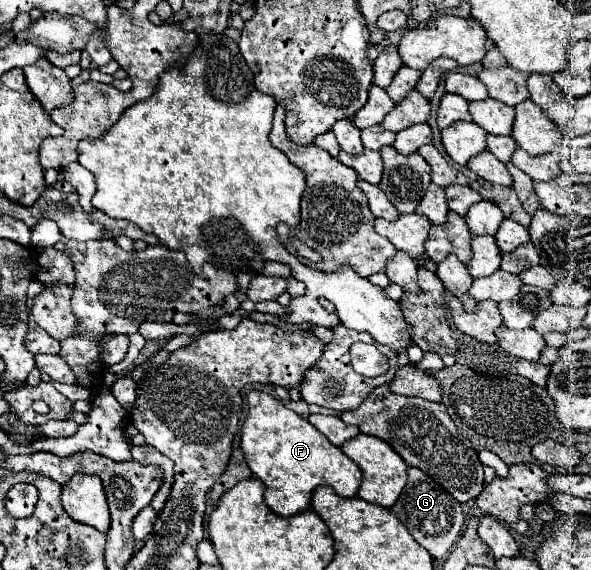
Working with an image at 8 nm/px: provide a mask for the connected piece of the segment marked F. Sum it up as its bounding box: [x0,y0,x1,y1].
[240,391,362,517]

